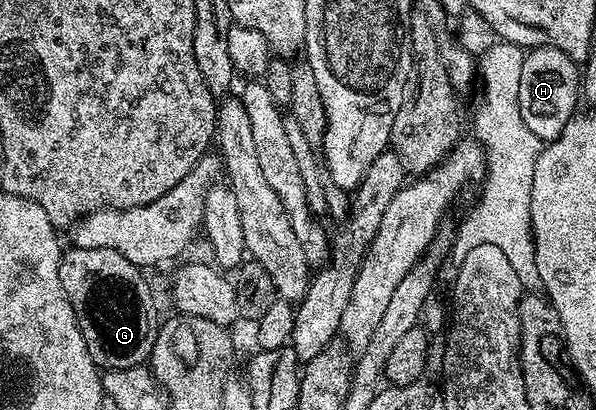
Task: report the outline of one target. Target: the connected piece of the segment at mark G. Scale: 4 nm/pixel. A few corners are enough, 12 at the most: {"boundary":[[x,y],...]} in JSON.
{"boundary":[[70,246],[60,282],[99,369],[149,361],[147,273]]}

